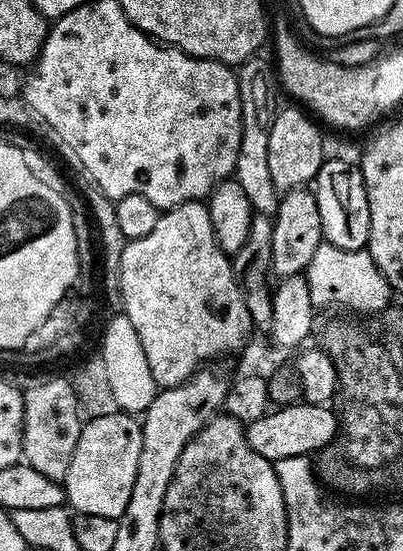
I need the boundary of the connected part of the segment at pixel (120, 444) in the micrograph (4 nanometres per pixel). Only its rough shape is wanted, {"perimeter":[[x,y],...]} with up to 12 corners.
{"perimeter":[[81,423],[62,487],[73,513],[119,520],[138,474],[142,424]]}

